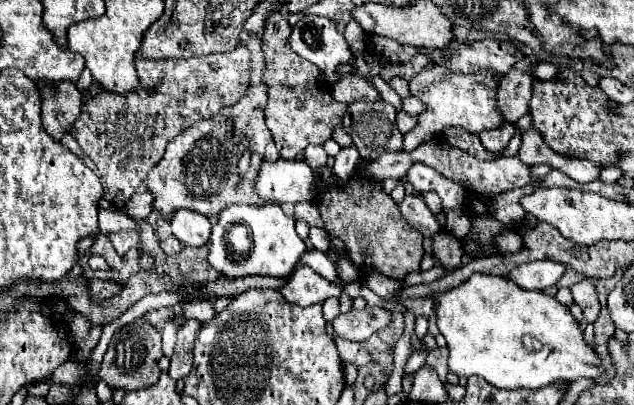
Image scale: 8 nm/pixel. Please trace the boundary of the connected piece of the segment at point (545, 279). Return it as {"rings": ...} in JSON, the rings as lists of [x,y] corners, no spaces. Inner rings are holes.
{"rings":[[[542,259],[542,261],[524,263],[516,269],[512,269],[508,279],[514,281],[522,289],[544,291],[546,287],[556,285],[562,279],[564,271],[566,271],[566,267],[562,263],[558,263],[554,259]]]}

